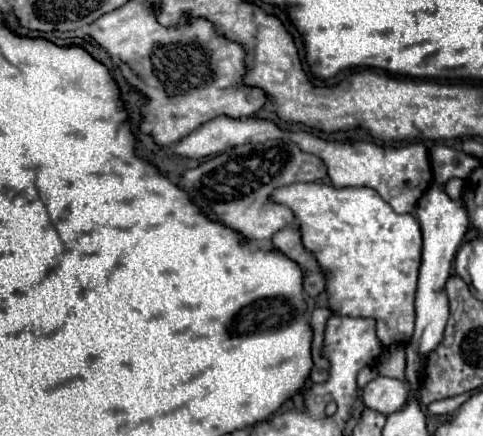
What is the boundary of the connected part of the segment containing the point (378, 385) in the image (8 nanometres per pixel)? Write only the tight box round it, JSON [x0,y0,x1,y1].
[361,376,411,416]

